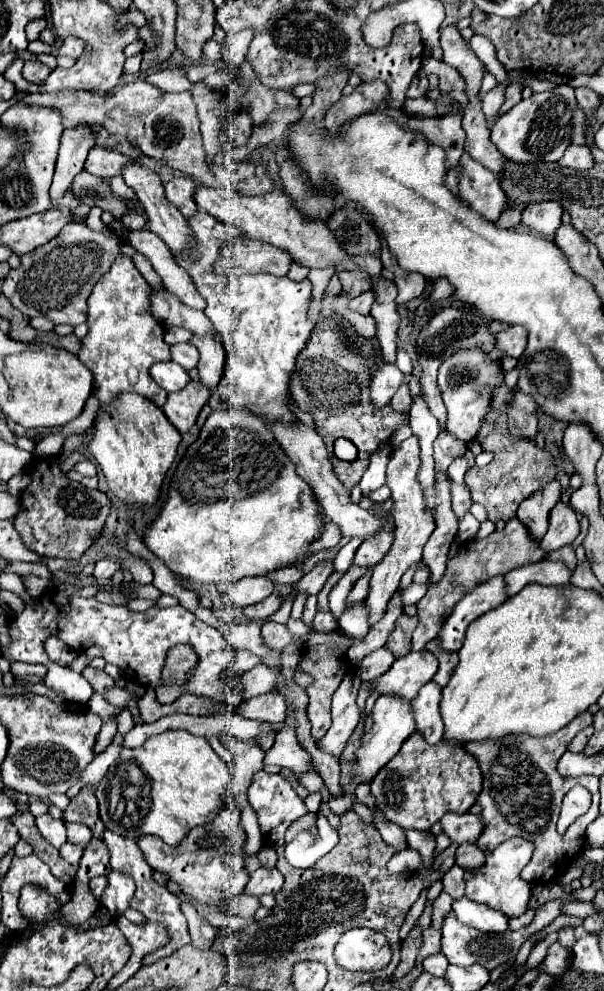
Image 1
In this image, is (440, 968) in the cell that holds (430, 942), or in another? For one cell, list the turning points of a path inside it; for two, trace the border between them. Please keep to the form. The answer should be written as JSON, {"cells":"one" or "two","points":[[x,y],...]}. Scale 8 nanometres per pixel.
{"cells":"two","points":[[423,971],[423,961],[429,955],[441,953]]}

